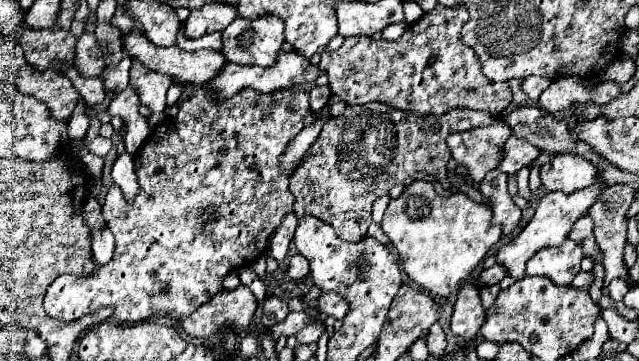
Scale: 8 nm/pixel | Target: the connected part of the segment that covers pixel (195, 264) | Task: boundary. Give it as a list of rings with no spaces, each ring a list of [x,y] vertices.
[[[185,84],[183,94],[187,94],[187,96],[179,98],[179,102],[177,102],[179,112],[173,118],[161,120],[153,128],[153,132],[147,138],[147,142],[135,154],[135,174],[137,174],[137,180],[139,180],[137,198],[131,204],[127,204],[123,200],[121,188],[117,184],[113,184],[107,190],[105,204],[103,204],[103,216],[107,220],[109,230],[115,236],[115,254],[113,254],[111,262],[101,266],[101,268],[97,268],[91,276],[85,276],[85,278],[83,276],[79,276],[79,278],[77,276],[59,276],[57,280],[53,280],[53,284],[47,288],[47,294],[45,294],[45,300],[43,300],[43,308],[51,318],[69,322],[69,320],[77,320],[77,318],[81,318],[81,316],[85,316],[89,312],[95,312],[101,306],[113,308],[111,318],[117,324],[141,322],[141,320],[147,320],[151,316],[159,316],[159,312],[165,312],[167,318],[189,316],[189,314],[195,312],[195,308],[199,308],[205,302],[209,302],[209,298],[213,298],[221,290],[221,282],[223,282],[223,278],[227,274],[235,272],[237,268],[253,264],[253,260],[257,260],[269,248],[269,240],[275,234],[275,230],[279,228],[281,220],[285,218],[285,214],[289,214],[293,210],[293,194],[289,192],[289,176],[283,174],[277,168],[277,160],[279,160],[279,154],[285,150],[285,144],[297,132],[301,132],[301,128],[305,128],[307,124],[311,124],[315,120],[315,116],[309,112],[309,94],[303,88],[299,92],[295,92],[293,88],[281,88],[281,90],[275,90],[275,92],[269,92],[269,94],[257,92],[253,88],[243,88],[241,92],[231,96],[229,100],[215,102],[213,100],[213,90],[209,86],[205,86],[205,84]]]

